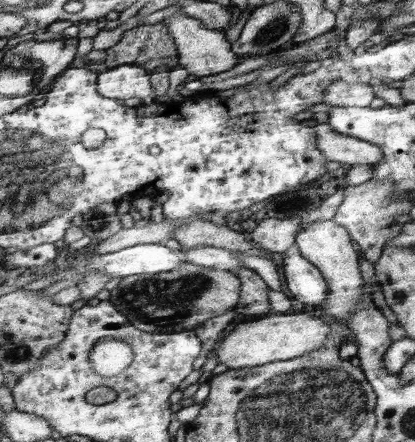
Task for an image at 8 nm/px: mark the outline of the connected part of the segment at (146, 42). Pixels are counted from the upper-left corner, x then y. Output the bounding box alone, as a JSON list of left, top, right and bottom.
[103,21,180,74]

